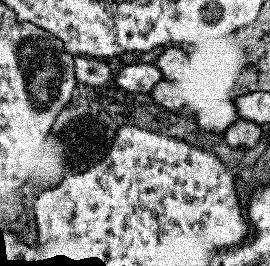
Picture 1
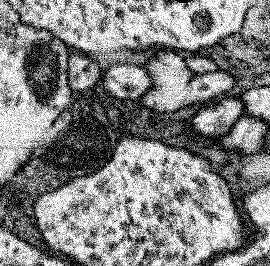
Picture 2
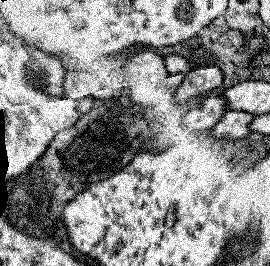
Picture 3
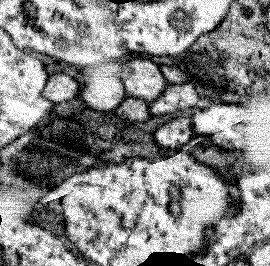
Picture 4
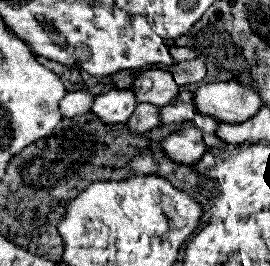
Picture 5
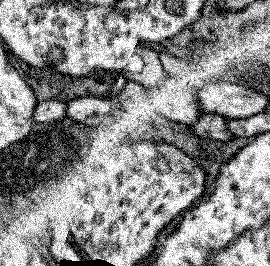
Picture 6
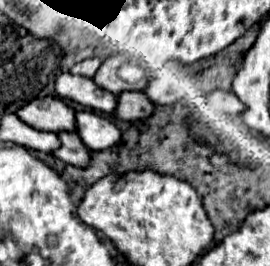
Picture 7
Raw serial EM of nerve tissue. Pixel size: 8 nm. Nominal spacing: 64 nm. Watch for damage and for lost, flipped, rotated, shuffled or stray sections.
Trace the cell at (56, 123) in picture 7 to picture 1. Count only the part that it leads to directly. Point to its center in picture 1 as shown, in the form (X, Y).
(262, 107)

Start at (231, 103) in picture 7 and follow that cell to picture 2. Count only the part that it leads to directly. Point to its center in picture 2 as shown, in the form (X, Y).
(82, 73)

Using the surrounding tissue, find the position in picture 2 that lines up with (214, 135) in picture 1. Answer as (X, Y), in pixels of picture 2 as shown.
(221, 134)

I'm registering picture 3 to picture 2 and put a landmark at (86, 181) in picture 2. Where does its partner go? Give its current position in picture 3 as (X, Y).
(101, 186)

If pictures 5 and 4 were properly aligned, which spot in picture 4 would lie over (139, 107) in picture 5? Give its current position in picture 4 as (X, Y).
(121, 102)

